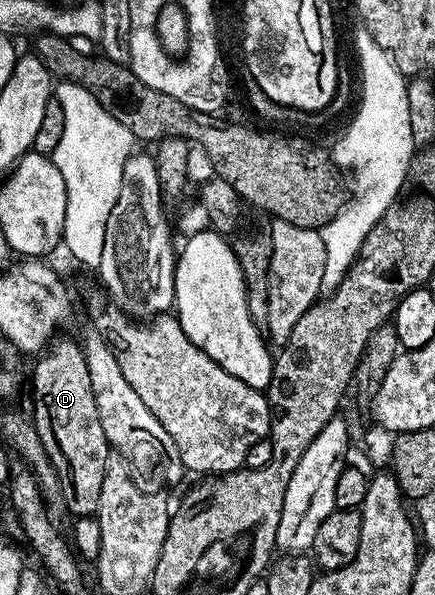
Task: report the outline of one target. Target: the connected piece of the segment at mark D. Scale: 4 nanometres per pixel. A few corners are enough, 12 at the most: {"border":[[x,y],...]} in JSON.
{"border":[[59,336],[31,374],[68,515],[94,515],[109,447],[87,357]]}

